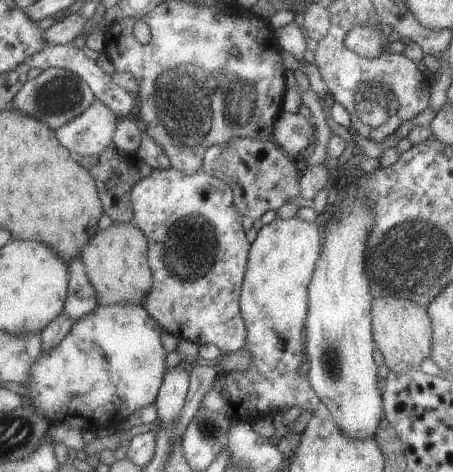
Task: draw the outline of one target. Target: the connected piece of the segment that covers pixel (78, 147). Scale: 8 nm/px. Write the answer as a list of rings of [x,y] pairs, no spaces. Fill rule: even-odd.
[[[95,100],[79,117],[56,129],[58,140],[78,159],[99,155],[111,143],[118,117],[105,105]]]

